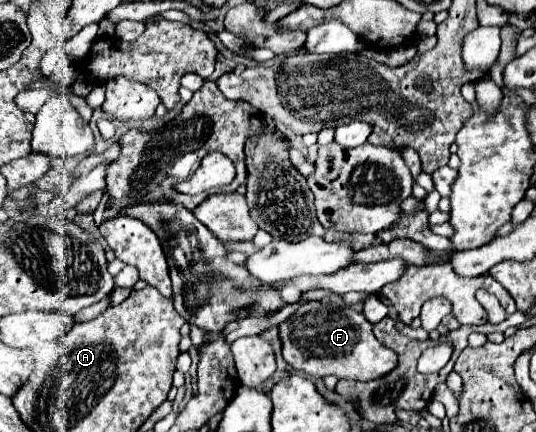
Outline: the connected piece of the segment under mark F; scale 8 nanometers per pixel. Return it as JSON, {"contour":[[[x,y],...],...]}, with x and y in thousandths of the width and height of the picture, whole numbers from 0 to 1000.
{"contour":[[[634,683],[623,688],[604,688],[593,697],[578,697],[563,706],[541,738],[522,748],[522,785],[526,785],[526,822],[530,836],[556,854],[567,859],[578,873],[612,873],[623,868],[631,877],[657,877],[657,882],[694,882],[724,868],[739,845],[743,845],[743,822],[716,803],[694,771],[694,752],[687,738],[675,729],[672,715],[664,711],[638,711]]]}

